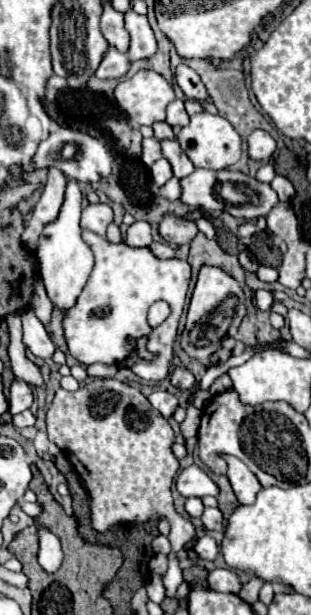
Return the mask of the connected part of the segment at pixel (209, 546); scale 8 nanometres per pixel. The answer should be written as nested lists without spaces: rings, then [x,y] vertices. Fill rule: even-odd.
[[[205,535],[205,537],[197,539],[197,543],[193,545],[193,551],[195,551],[201,559],[207,559],[207,561],[209,561],[209,553],[213,555],[213,553],[215,553],[215,547],[217,547],[215,539],[209,537],[209,535]]]

